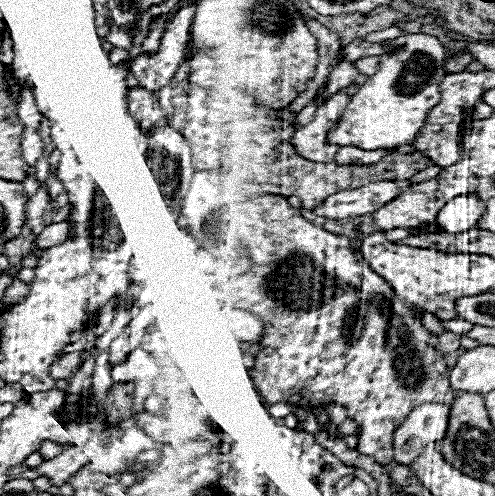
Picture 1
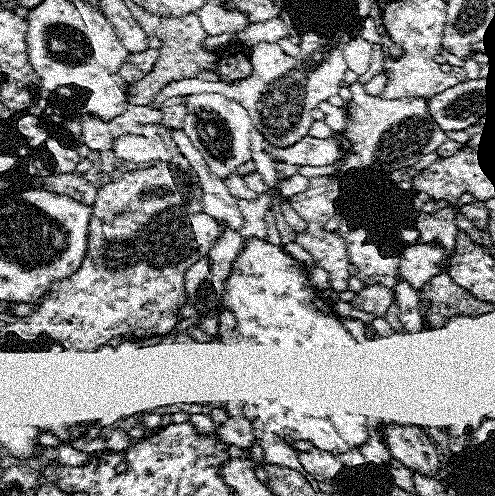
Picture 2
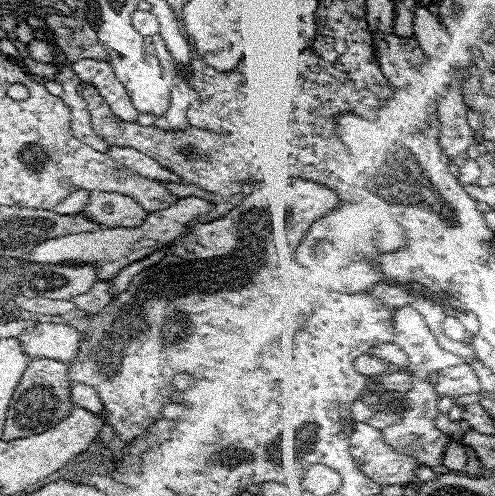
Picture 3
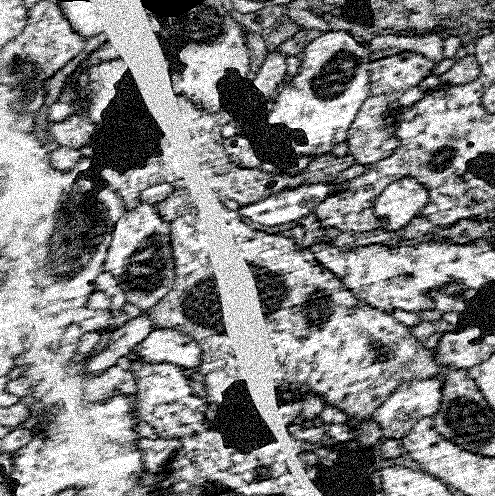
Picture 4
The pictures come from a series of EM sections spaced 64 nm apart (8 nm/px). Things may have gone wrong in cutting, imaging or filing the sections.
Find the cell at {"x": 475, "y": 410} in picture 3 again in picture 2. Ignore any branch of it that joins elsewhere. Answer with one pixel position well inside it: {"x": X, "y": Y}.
{"x": 411, "y": 446}

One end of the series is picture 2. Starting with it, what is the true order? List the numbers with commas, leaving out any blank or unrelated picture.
2, 4, 1, 3

